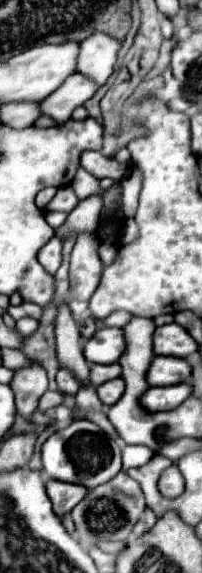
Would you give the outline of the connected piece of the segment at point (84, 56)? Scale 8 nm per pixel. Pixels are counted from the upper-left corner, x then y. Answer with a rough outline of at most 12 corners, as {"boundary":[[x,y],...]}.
{"boundary":[[107,34],[79,44],[77,72],[103,86],[121,42]]}

